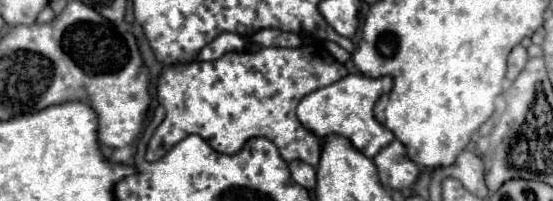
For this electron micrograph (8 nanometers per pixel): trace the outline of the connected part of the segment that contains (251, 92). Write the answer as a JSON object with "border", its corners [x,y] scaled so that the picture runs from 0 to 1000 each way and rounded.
{"border":[[[562,214],[548,224],[537,244],[501,244],[501,234],[476,234],[461,264],[436,254],[436,264],[407,264],[403,284],[389,303],[349,303],[338,323],[306,323],[295,333],[284,413],[284,493],[298,532],[298,592],[291,622],[280,642],[269,721],[262,791],[266,801],[284,801],[306,751],[313,721],[320,721],[331,682],[353,662],[363,672],[389,751],[418,771],[429,761],[447,692],[454,682],[479,682],[497,711],[505,741],[508,781],[526,811],[533,791],[559,811],[562,831],[573,831],[577,781],[580,781],[580,701],[566,662],[552,652],[544,612],[537,602],[533,532],[541,502],[559,473],[570,443],[591,433],[627,373],[624,323],[606,303],[606,284],[588,244],[580,214]]]}

